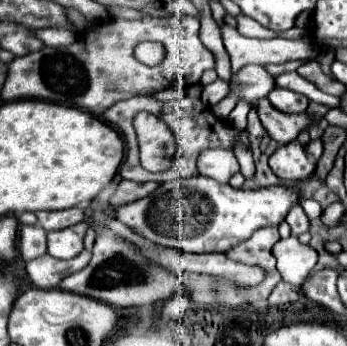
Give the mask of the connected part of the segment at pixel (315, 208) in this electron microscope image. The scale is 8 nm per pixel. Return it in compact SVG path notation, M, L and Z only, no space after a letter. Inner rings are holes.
M303 199L301 201L301 207L303 207L303 211L307 213L307 217L309 219L315 219L315 217L319 217L321 215L321 205L315 201L315 199Z

